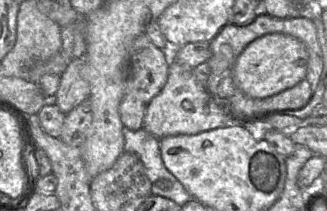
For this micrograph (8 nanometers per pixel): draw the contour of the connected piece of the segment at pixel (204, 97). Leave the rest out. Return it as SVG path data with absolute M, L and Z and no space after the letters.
M170 55L168 77L162 90L149 102L143 121L143 128L161 139L172 135L193 135L202 131L232 124L229 117L212 101L212 96L196 80L193 68L180 64Z

